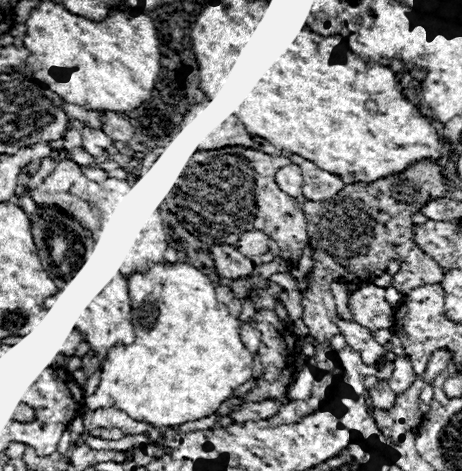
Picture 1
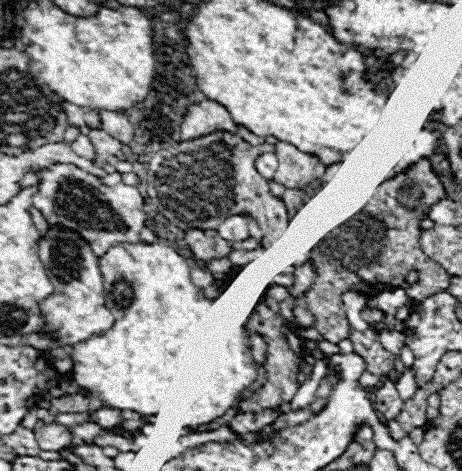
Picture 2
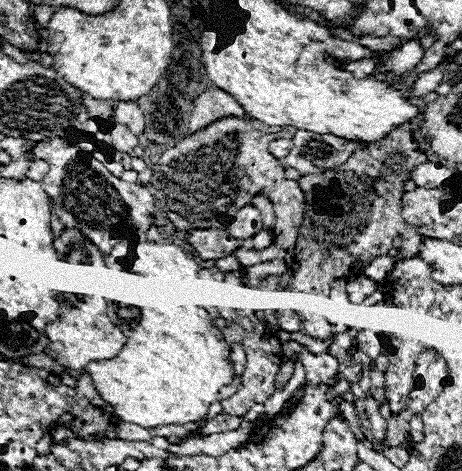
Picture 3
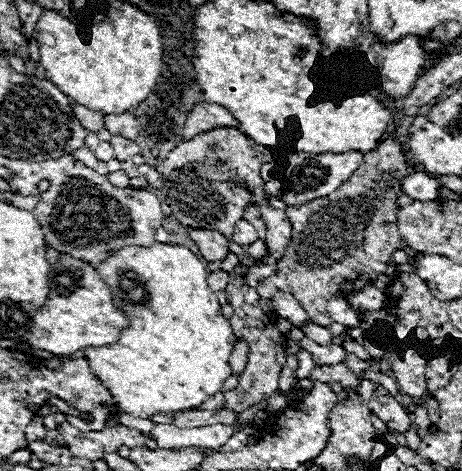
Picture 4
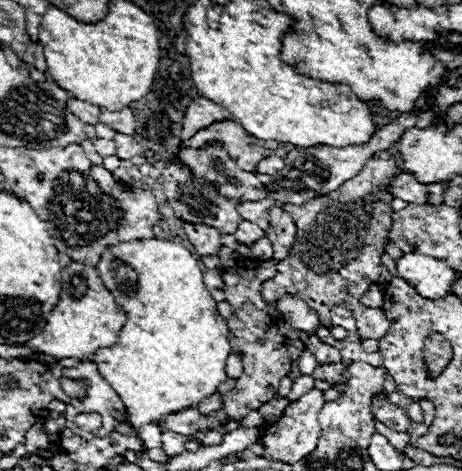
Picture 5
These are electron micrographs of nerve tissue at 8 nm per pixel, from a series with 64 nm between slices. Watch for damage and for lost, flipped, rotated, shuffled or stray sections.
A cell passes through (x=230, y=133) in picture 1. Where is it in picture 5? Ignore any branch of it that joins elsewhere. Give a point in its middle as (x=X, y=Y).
(x=202, y=113)

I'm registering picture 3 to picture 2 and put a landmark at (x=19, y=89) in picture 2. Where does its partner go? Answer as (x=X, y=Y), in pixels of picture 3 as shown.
(x=42, y=92)

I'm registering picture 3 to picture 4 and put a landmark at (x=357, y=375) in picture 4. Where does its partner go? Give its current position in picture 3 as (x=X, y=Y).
(x=346, y=388)

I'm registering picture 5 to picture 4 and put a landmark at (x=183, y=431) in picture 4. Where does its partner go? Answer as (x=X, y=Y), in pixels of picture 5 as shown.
(x=185, y=434)

